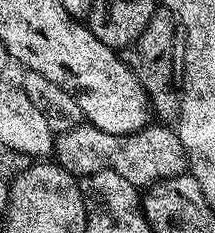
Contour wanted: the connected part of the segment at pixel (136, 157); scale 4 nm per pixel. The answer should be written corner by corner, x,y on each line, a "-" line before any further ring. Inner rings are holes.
82,122
70,132
60,133
55,140
55,160
62,168
78,178
95,174
99,170
111,170
119,178
127,178
138,190
148,190
161,180
186,175
189,153
176,131
169,126
150,126
142,132
120,136
107,134
88,122

